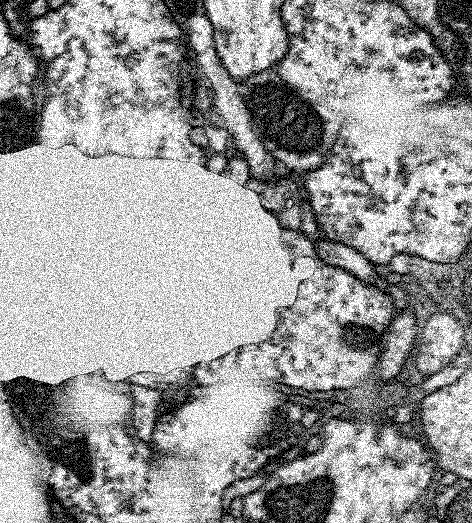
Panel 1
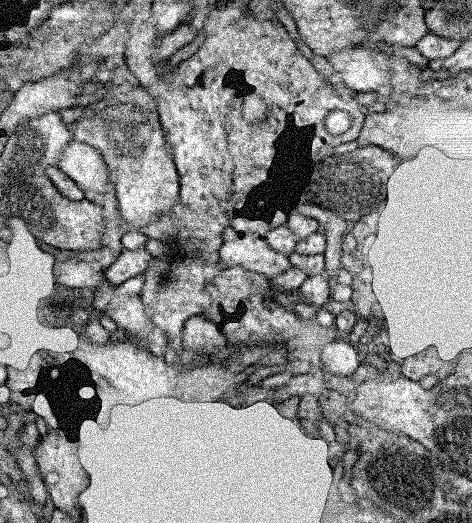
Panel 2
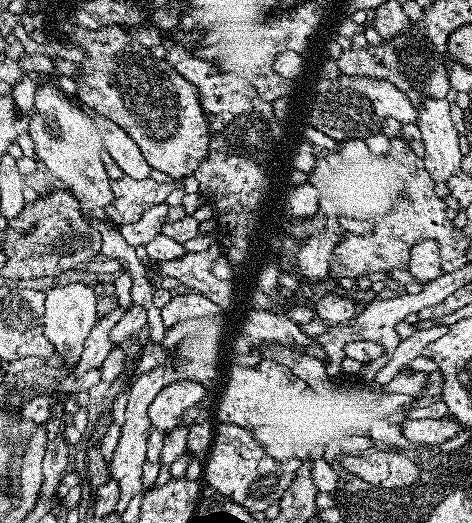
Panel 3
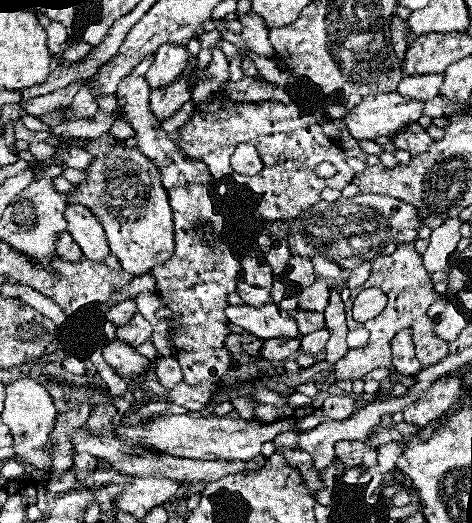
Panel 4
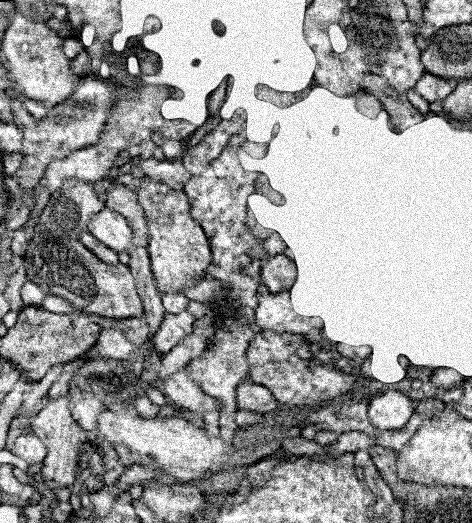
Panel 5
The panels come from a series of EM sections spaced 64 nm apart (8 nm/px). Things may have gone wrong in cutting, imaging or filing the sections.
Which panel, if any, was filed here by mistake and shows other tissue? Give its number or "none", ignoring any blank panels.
1

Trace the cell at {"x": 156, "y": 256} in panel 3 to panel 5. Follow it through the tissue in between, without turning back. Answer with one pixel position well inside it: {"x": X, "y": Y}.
{"x": 180, "y": 388}

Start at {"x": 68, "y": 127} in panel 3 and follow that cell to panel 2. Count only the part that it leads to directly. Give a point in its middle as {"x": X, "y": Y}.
{"x": 38, "y": 143}

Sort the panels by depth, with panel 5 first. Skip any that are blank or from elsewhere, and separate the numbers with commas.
5, 2, 4, 3

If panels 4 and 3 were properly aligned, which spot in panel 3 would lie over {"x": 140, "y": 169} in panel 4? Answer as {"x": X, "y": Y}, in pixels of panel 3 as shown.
{"x": 161, "y": 83}

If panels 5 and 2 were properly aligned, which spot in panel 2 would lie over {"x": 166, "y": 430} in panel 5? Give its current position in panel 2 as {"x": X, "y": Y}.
{"x": 118, "y": 354}

